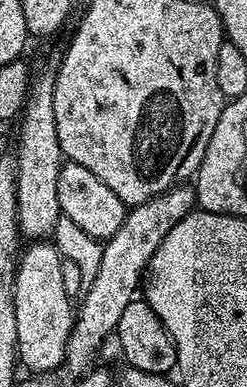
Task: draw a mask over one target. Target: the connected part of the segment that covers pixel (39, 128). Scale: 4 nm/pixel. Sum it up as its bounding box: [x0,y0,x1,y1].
[16,55,64,241]

